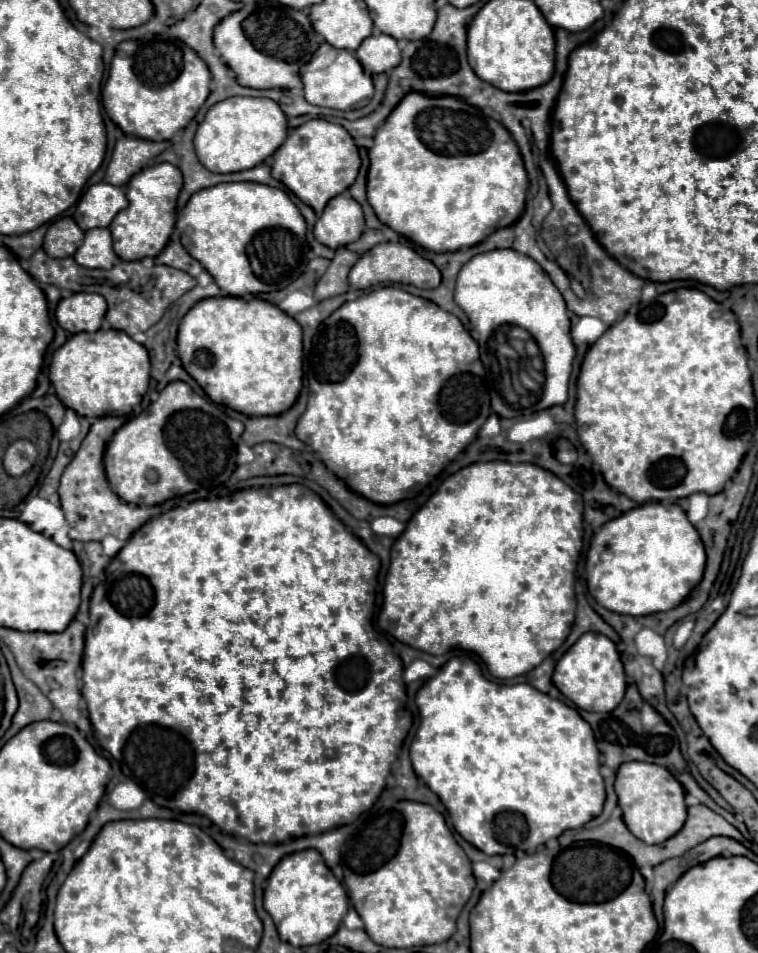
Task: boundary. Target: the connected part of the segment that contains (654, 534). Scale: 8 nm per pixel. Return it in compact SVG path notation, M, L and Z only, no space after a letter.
M646 502L606 522L594 534L586 554L588 590L600 606L618 614L646 616L654 612L664 612L678 606L686 598L686 594L702 580L704 564L706 564L704 544L696 528L688 522L684 510L678 504Z

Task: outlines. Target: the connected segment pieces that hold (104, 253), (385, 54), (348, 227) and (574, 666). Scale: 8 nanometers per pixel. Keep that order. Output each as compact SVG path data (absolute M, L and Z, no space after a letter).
M92 228L74 254L74 260L84 268L112 268L116 254L112 250L112 236L108 228Z
M376 32L360 44L360 48L356 50L356 58L360 60L364 72L370 76L390 72L400 64L400 48L392 36Z
M340 194L330 204L326 204L322 216L316 220L314 236L320 244L336 250L350 242L356 242L364 230L364 214L360 204L348 196Z
M596 632L580 636L580 640L558 660L552 682L568 700L588 712L612 712L626 692L626 674L616 644Z

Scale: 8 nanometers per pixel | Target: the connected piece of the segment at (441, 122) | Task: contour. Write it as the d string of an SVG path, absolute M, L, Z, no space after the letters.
M408 92L398 102L398 108L394 108L394 112L390 112L390 116L384 120L382 128L378 128L378 132L374 134L374 146L368 150L368 158L370 158L368 204L374 208L380 222L384 222L394 232L402 234L410 242L418 244L418 246L422 246L426 250L456 252L460 248L474 246L474 244L482 242L486 236L490 236L492 232L514 224L520 218L520 214L524 212L526 190L528 190L528 174L524 170L524 162L522 162L520 150L518 150L514 138L510 136L510 132L500 122L496 122L494 118L482 114L478 108L466 104L464 100L458 100L458 96L422 96L422 92Z

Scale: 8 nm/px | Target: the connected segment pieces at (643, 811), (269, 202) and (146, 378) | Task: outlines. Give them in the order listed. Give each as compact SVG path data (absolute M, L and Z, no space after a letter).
M624 762L620 768L618 768L618 774L616 774L616 782L614 782L614 790L618 794L618 806L622 808L622 818L624 818L624 824L628 826L628 830L644 840L646 844L662 844L664 840L668 840L670 836L674 836L684 820L686 820L686 804L684 804L684 788L682 784L662 766L658 764L648 764L648 762Z
M230 182L216 184L214 188L202 188L196 192L178 216L176 230L180 232L182 246L192 258L196 258L214 282L232 296L262 294L280 290L292 284L306 268L306 222L288 194L280 188L272 188L258 182Z
M112 328L98 330L94 334L72 334L66 340L66 344L54 352L54 358L50 364L50 382L60 402L80 416L86 416L86 418L124 416L124 414L130 414L136 404L140 404L142 396L148 390L148 382L150 382L148 350L142 344L134 342L126 332L118 332Z

